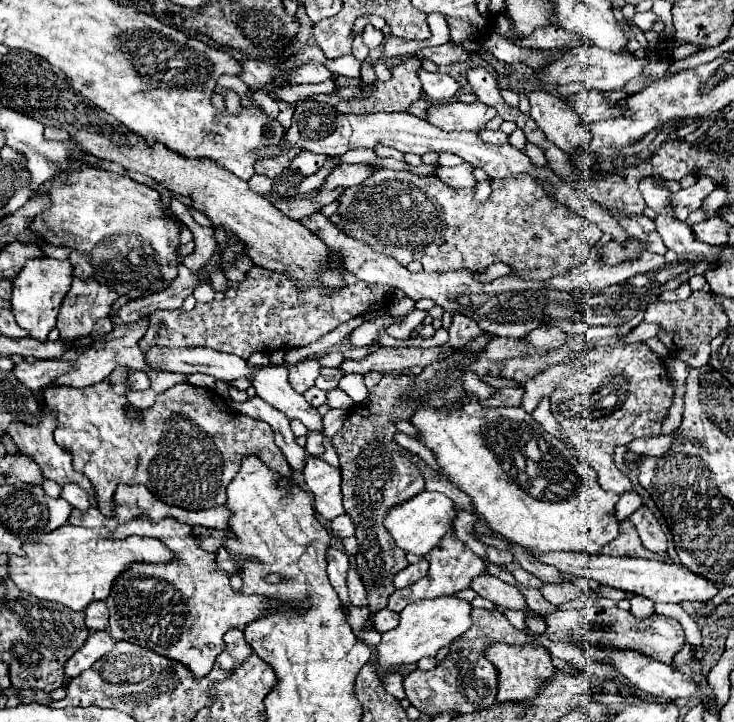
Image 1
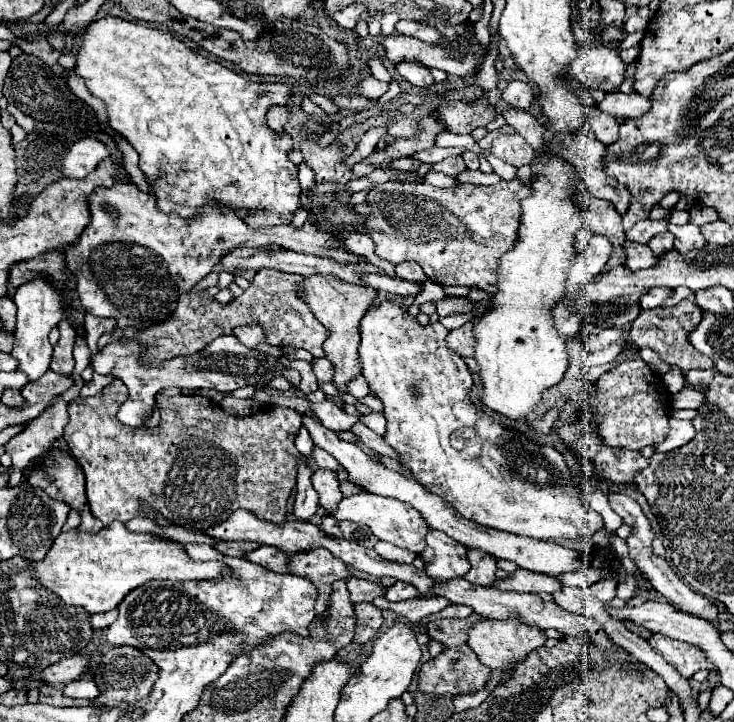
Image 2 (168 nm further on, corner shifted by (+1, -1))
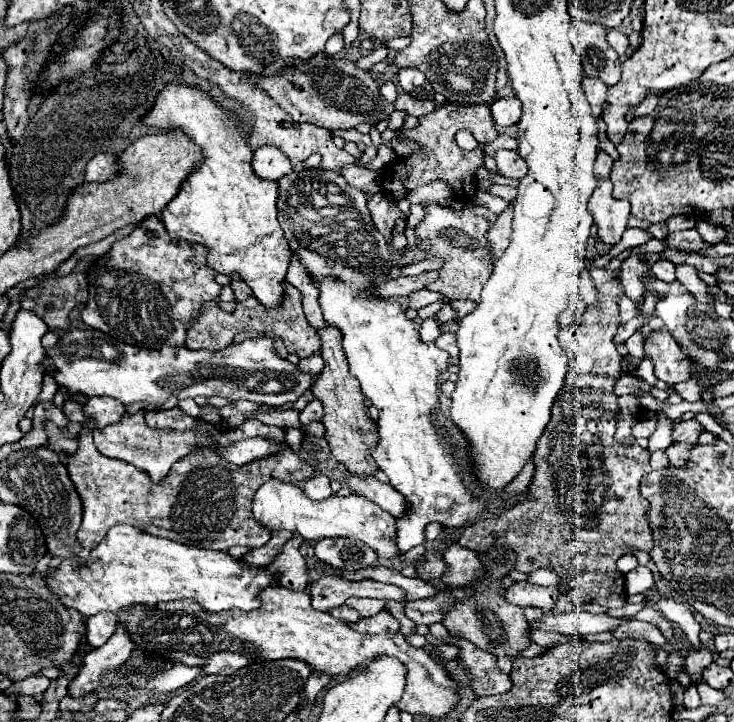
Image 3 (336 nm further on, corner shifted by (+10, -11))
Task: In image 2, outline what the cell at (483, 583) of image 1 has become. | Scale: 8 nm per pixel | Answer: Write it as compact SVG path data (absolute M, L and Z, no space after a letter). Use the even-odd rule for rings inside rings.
M471 549L469 551L469 563L471 563L471 569L465 575L465 579L469 583L475 583L475 585L491 587L495 581L495 571L497 571L495 559L489 557L489 553L481 553L479 549Z

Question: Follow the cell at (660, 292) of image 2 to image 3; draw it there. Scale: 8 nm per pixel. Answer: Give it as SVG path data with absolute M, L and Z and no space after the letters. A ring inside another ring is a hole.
M626 295L620 297L620 301L618 301L618 309L620 309L620 319L632 319L632 317L638 315L634 301L628 299Z

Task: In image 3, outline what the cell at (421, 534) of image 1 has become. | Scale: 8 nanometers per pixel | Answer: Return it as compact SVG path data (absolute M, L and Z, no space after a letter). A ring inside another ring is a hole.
M268 481L256 491L252 499L252 515L268 531L286 529L302 535L308 541L320 541L326 537L352 537L372 547L378 553L378 557L390 559L398 555L394 543L394 533L396 533L394 517L388 515L388 511L384 511L376 503L362 499L360 495L348 495L348 497L330 495L328 499L312 501L304 495L304 491L298 485Z

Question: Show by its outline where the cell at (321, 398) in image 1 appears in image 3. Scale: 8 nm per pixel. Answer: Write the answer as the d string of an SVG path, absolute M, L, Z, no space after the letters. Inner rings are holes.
M314 399L306 405L306 409L300 413L300 423L302 425L310 425L312 421L322 421L324 417L324 407L320 403L320 399Z

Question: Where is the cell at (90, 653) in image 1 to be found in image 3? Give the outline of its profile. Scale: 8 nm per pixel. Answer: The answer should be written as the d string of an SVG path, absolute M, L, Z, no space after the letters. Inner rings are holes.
M32 675L24 681L14 681L6 693L14 693L14 695L42 695L46 691L46 687L50 685L48 677L40 677L40 675Z

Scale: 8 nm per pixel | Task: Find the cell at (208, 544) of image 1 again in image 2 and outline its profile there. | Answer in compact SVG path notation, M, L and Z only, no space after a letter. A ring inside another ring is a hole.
M217 543L217 551L221 551L223 555L243 555L243 551L251 551L257 549L259 543Z

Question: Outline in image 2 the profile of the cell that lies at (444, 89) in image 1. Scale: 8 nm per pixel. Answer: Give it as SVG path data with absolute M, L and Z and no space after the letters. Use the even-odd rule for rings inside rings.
M399 63L397 71L401 73L403 79L407 79L409 83L413 83L417 87L431 87L433 85L433 77L431 77L429 69L421 67L417 63Z

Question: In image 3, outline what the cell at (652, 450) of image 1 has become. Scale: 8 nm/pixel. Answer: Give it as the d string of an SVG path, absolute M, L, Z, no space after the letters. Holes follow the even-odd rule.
M696 419L680 421L680 423L674 425L672 439L674 439L676 443L690 443L690 445L696 445L702 431L704 431L704 427L702 427L702 423L696 421Z

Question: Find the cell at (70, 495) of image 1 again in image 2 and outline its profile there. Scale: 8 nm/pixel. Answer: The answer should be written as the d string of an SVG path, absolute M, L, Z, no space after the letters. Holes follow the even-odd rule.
M51 453L43 455L43 461L39 467L29 469L29 485L41 487L49 497L61 499L69 503L73 509L81 513L81 529L95 533L103 525L93 517L87 505L85 495L85 477L83 471L77 467L77 461L65 453Z

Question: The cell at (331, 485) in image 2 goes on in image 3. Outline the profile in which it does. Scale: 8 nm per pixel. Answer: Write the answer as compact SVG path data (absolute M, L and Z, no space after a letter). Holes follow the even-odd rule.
M314 475L312 479L308 479L304 483L304 493L310 497L310 499L328 499L332 495L332 489L330 489L330 479L326 475Z

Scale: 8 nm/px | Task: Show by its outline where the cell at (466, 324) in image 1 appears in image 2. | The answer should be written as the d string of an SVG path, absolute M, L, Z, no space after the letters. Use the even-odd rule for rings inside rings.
M465 323L459 329L449 331L447 337L447 345L449 349L455 349L457 355L463 357L473 357L473 349L475 349L475 337L473 337L473 323Z

